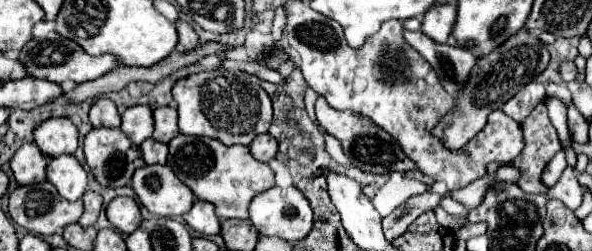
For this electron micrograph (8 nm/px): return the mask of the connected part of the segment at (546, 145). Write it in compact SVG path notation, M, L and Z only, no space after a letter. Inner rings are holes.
M543 102L537 104L531 110L531 114L521 122L521 130L523 130L525 148L521 150L519 158L515 158L515 162L507 162L507 164L495 164L495 162L491 162L491 166L487 166L487 172L499 170L499 166L517 166L517 170L519 170L519 182L517 182L517 186L523 192L529 192L529 194L545 194L549 188L541 182L541 176L543 176L543 170L547 168L547 164L551 162L551 158L561 150L561 144L559 144L555 128L553 128L553 124L549 120L547 106Z

